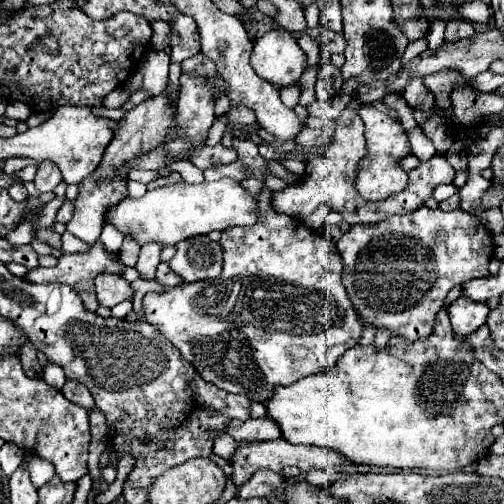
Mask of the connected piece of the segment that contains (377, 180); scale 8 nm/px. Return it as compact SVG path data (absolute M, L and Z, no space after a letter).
M362 106L360 118L366 124L366 156L358 164L358 176L356 176L356 190L366 202L382 202L392 194L398 194L408 184L408 172L400 166L400 160L410 154L410 142L406 136L406 130L400 122L390 118L386 112L374 108L374 106Z

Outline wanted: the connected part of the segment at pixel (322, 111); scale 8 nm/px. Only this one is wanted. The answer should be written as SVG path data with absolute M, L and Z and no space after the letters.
M352 80L352 84L344 86L344 92L340 94L340 98L336 98L336 100L326 100L326 102L320 102L320 100L312 102L312 104L308 106L310 116L316 116L316 118L320 118L320 120L324 120L324 122L336 120L336 118L340 116L340 112L346 108L346 104L352 100L350 94L356 90L356 86L358 86L358 84Z

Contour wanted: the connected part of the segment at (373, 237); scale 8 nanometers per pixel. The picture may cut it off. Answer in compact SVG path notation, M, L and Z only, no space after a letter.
M422 206L412 214L398 216L398 230L390 222L376 226L354 226L348 234L338 240L338 250L344 262L342 282L348 288L348 296L354 308L360 312L364 324L374 324L376 328L390 328L394 336L404 340L420 340L432 332L442 300L456 286L470 282L474 278L488 276L492 236L486 232L482 220L464 210L430 210Z

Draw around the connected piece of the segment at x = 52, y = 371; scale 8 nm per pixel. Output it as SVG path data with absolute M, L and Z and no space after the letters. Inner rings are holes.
M48 364L46 368L44 368L44 382L48 384L48 386L52 386L54 390L62 390L62 386L64 386L64 382L66 382L66 378L64 378L64 372L60 370L60 366L56 366L56 364Z

